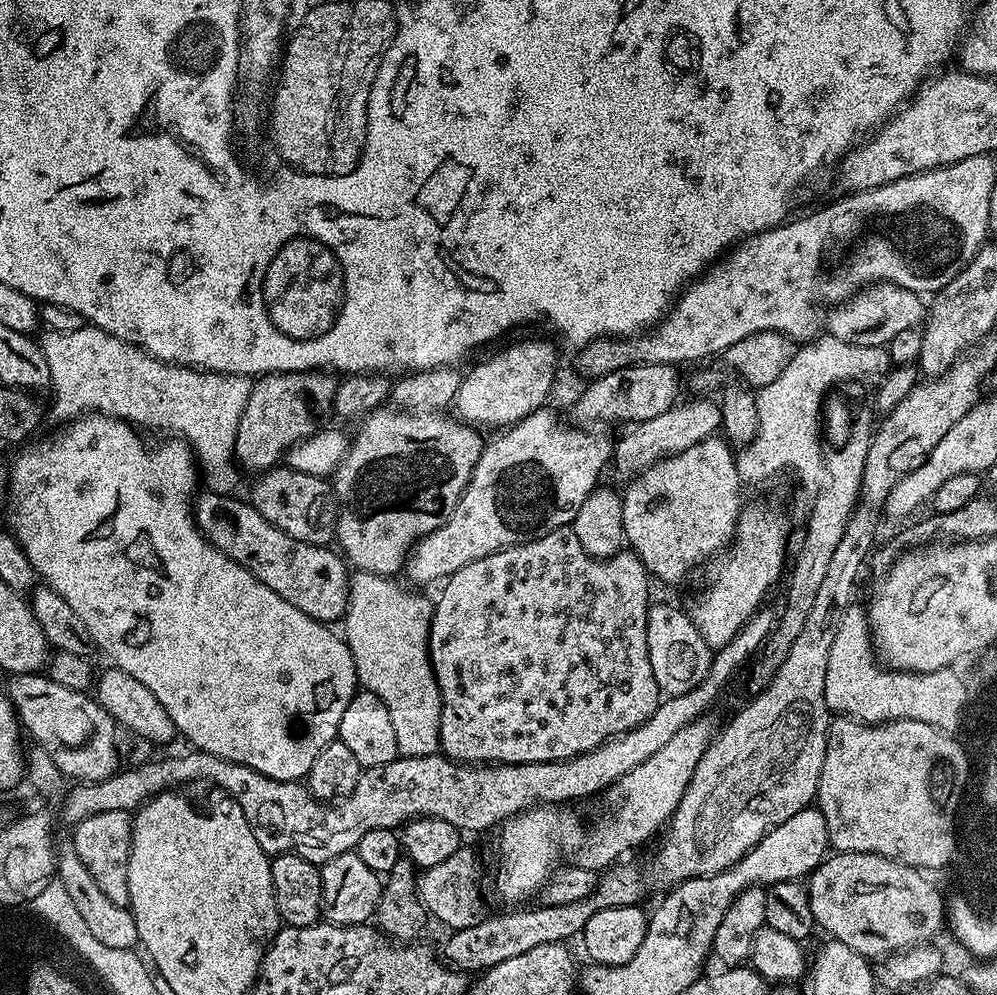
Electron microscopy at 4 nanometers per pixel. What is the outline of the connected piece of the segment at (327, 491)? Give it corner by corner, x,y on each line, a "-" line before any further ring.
287,466
269,468
259,477
260,480
252,488
250,503
278,530
290,534
290,538
298,538
302,542
328,546
336,535
336,513
338,505
336,494
331,483
325,477
302,474

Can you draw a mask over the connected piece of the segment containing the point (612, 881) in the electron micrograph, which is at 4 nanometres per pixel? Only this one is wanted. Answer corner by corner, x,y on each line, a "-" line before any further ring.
623,864
605,871
597,879
596,889
584,900
566,902
566,906
535,906
529,912
508,910
505,916
492,916
489,920
480,918
474,926
455,929
449,935
452,937
444,944
443,959
458,972
483,974
498,966
498,962
506,962
509,958
518,958
518,954
526,954
526,950
534,950
534,946
562,944
571,941
571,936
579,937
586,922
590,922
590,918
598,910
639,905
640,899
647,894
648,880
644,877
643,870
632,864

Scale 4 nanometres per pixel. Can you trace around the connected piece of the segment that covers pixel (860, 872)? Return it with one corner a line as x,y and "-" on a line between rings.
836,852
829,855
806,880
813,921
829,933
831,939
858,950
870,962
879,962
895,952
932,942
945,931
945,897
927,880
919,868
911,868
897,860
873,852

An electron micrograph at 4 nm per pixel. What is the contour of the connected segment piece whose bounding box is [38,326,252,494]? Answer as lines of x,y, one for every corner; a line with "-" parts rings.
86,326
82,330
74,330
74,334
58,334
57,332
45,331
44,337
39,337
38,343
42,354
46,358
46,366
50,366
50,393
56,401
53,402
52,408
58,415
64,419
64,422
71,421
77,416
91,414
95,411
103,412
105,416
118,416
122,420
127,420
129,424
137,429
145,430
144,428
161,428
162,431
168,432
173,437
179,438
192,449
194,459
198,465
199,471
202,473
202,480
209,492
222,492
232,494
237,491
236,483
242,475
241,469
238,467
236,458
236,439
238,438
238,422
242,422
242,410
246,410
246,402
248,395
252,389
249,377
235,376
234,374
226,374
225,372
205,372
198,368
185,368
182,364
167,364
165,360
154,358
150,353
139,348
136,344
127,344
122,338
114,338
114,334
110,334
101,328
93,328

